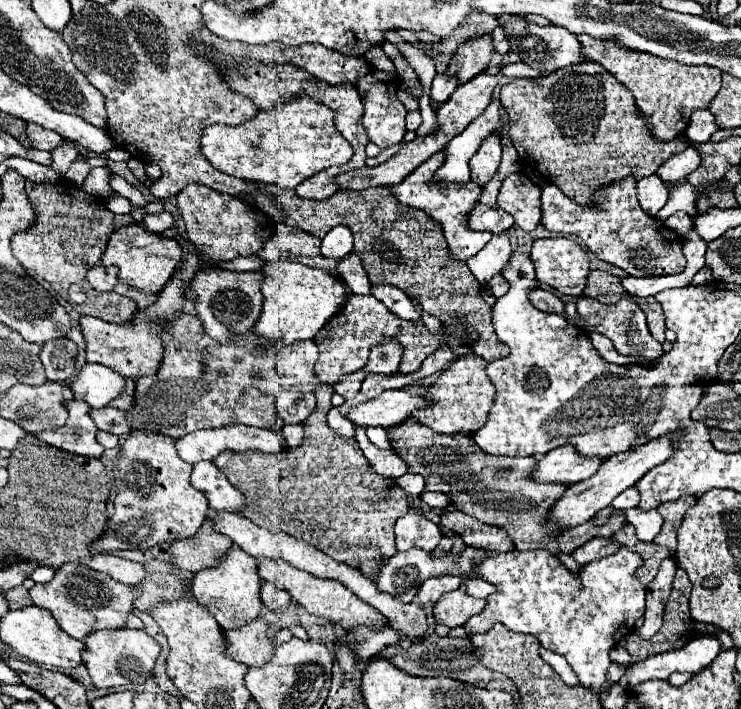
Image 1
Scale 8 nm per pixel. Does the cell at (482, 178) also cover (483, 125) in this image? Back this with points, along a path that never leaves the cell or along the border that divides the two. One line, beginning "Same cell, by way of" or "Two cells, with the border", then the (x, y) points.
Two cells, with the border (470, 180), (469, 161), (473, 158), (473, 155), (481, 148), (485, 139), (488, 139), (493, 133), (501, 134)

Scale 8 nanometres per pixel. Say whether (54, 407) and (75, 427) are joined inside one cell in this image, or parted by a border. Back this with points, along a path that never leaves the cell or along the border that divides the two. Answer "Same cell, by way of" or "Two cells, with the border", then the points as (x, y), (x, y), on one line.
Two cells, with the border (34, 434), (44, 431), (46, 428), (62, 427), (68, 419), (66, 404), (74, 398)

